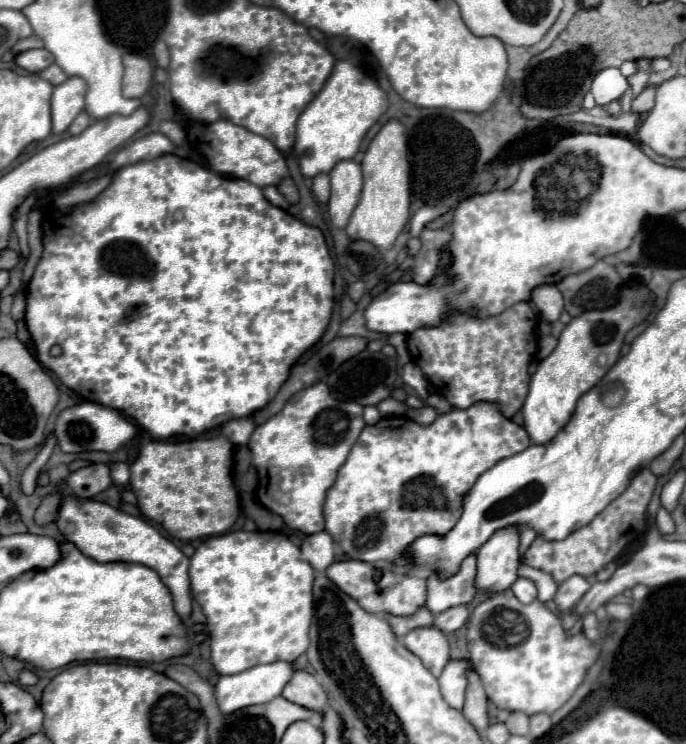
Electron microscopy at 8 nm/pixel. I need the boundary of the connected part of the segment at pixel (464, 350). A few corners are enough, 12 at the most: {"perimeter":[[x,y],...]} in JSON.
{"perimeter":[[516,303],[410,333],[412,361],[452,407],[528,393],[538,315]]}

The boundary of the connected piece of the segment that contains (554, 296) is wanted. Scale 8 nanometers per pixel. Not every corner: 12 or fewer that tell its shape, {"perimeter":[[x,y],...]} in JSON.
{"perimeter":[[554,285],[532,291],[530,303],[540,317],[554,323],[564,307]]}

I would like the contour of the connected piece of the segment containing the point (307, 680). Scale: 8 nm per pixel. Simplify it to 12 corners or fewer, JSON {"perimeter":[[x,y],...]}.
{"perimeter":[[296,671],[282,697],[324,711],[328,693],[308,671]]}

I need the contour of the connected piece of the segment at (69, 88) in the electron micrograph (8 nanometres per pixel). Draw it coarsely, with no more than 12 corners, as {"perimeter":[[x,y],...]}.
{"perimeter":[[68,77],[52,93],[52,131],[84,109],[86,83]]}

